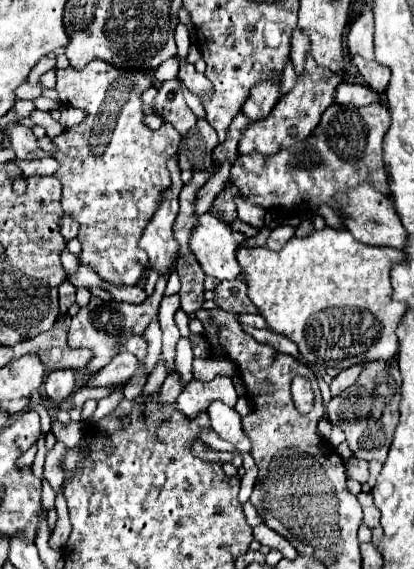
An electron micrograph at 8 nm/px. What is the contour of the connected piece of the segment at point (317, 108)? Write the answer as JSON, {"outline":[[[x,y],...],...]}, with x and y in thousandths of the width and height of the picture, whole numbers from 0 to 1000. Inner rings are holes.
{"outline":[[[751,100],[737,114],[737,128],[717,139],[717,149],[669,178],[669,185],[655,192],[645,209],[616,213],[592,227],[577,248],[577,272],[606,272],[611,265],[635,272],[640,279],[674,269],[679,262],[698,262],[717,255],[722,248],[737,248],[746,234],[771,220],[780,195],[804,181],[809,153],[829,142],[824,128],[795,128],[795,121],[775,121]]]}

